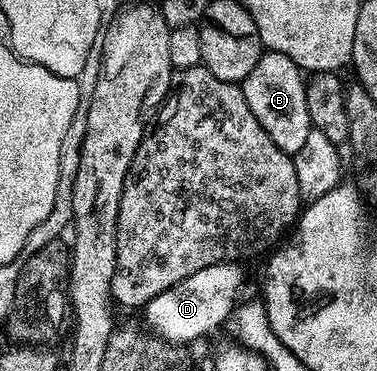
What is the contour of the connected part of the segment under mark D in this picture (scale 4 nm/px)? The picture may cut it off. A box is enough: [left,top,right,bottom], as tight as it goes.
[145,262,243,345]

